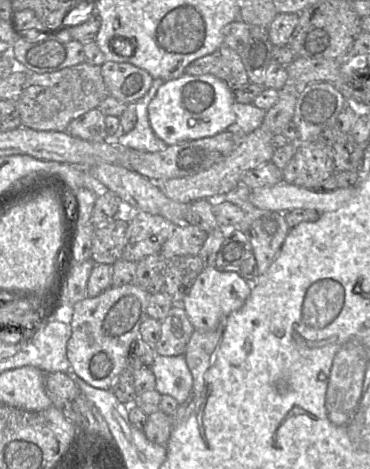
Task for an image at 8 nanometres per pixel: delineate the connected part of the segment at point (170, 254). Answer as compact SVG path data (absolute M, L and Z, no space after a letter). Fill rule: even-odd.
M176 223L172 235L164 242L160 254L165 261L187 255L198 255L208 233L189 223Z

